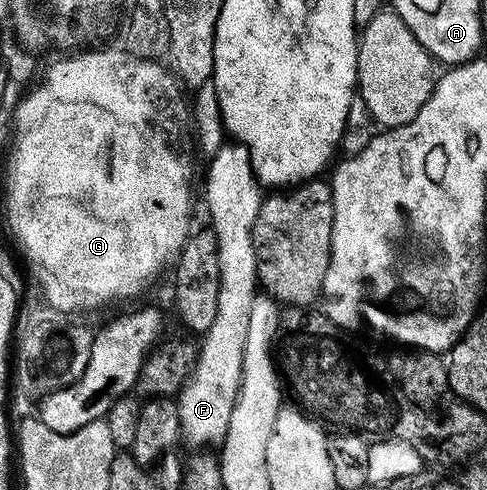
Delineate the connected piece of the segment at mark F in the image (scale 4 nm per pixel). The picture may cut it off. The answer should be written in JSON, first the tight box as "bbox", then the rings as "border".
{"bbox":[176,141,264,449],"border":[[[226,141],[218,152],[209,160],[210,168],[206,171],[206,195],[204,201],[211,209],[210,227],[218,242],[220,253],[220,305],[216,309],[216,321],[201,336],[202,343],[198,347],[198,359],[186,379],[186,384],[176,396],[179,413],[179,429],[181,438],[191,443],[191,448],[198,449],[206,442],[221,444],[228,429],[228,417],[232,417],[232,409],[236,405],[236,397],[242,380],[242,357],[244,341],[248,333],[248,317],[259,288],[258,261],[253,247],[253,225],[264,198],[260,183],[256,180],[253,165],[250,163],[249,151],[237,141]]]}

